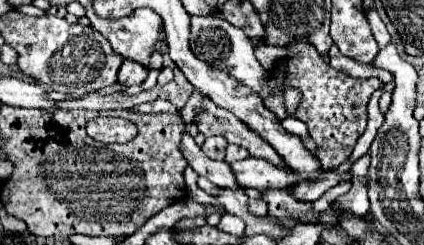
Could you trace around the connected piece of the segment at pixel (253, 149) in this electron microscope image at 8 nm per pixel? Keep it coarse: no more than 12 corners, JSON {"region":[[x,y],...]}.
{"region":[[204,99],[194,123],[210,135],[222,135],[252,157],[288,171],[284,159],[260,135],[230,111]]}

